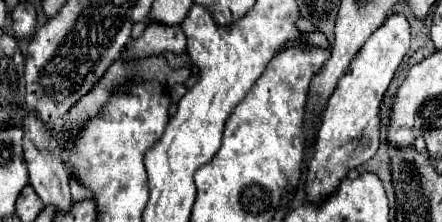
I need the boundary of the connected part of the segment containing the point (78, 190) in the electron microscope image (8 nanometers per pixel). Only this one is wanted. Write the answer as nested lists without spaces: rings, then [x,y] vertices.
[[[74,177],[70,179],[70,191],[72,191],[72,201],[74,201],[74,203],[80,203],[80,201],[86,201],[86,199],[92,197],[90,191],[84,189],[84,187],[74,179]]]

